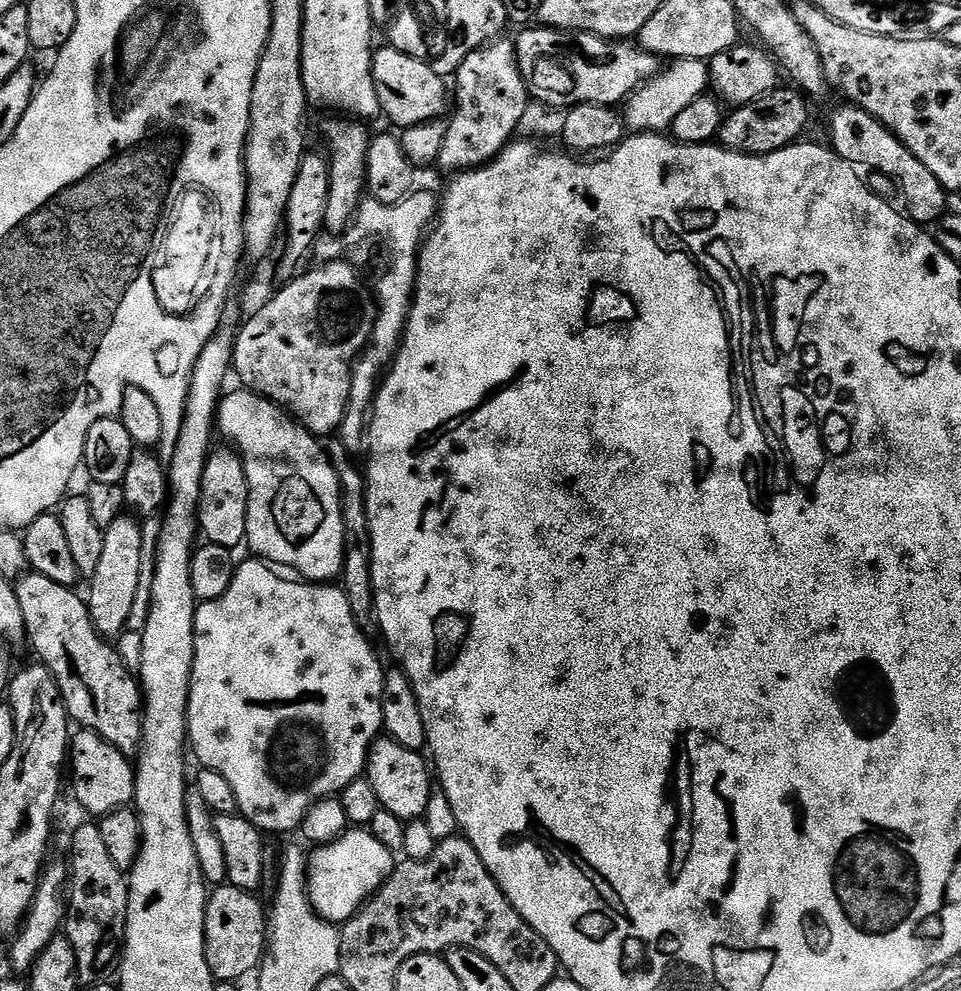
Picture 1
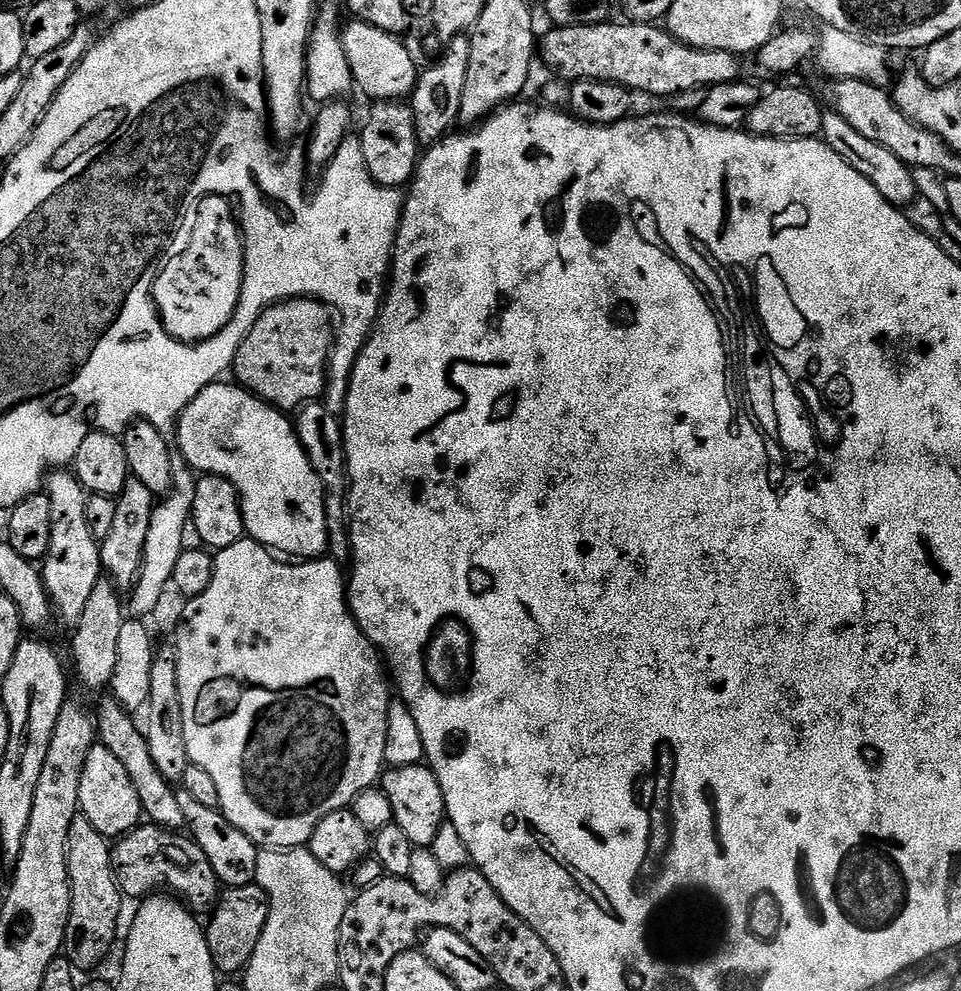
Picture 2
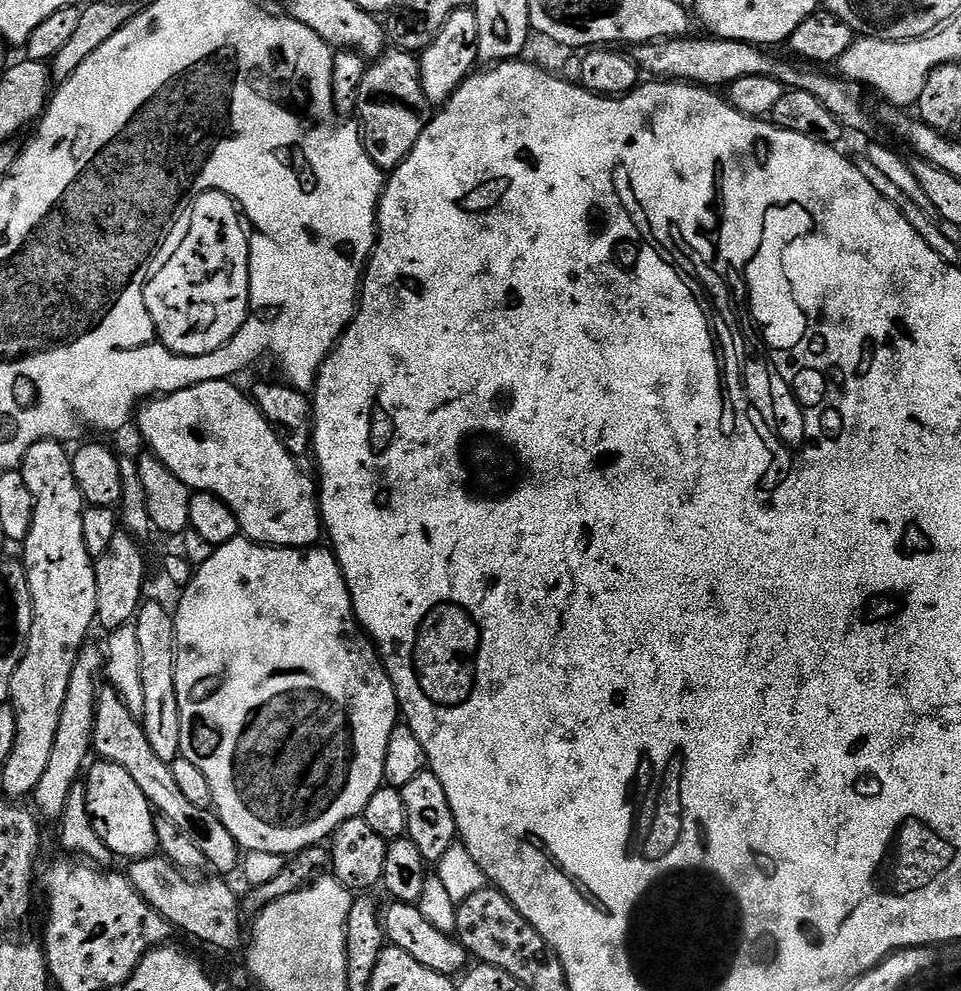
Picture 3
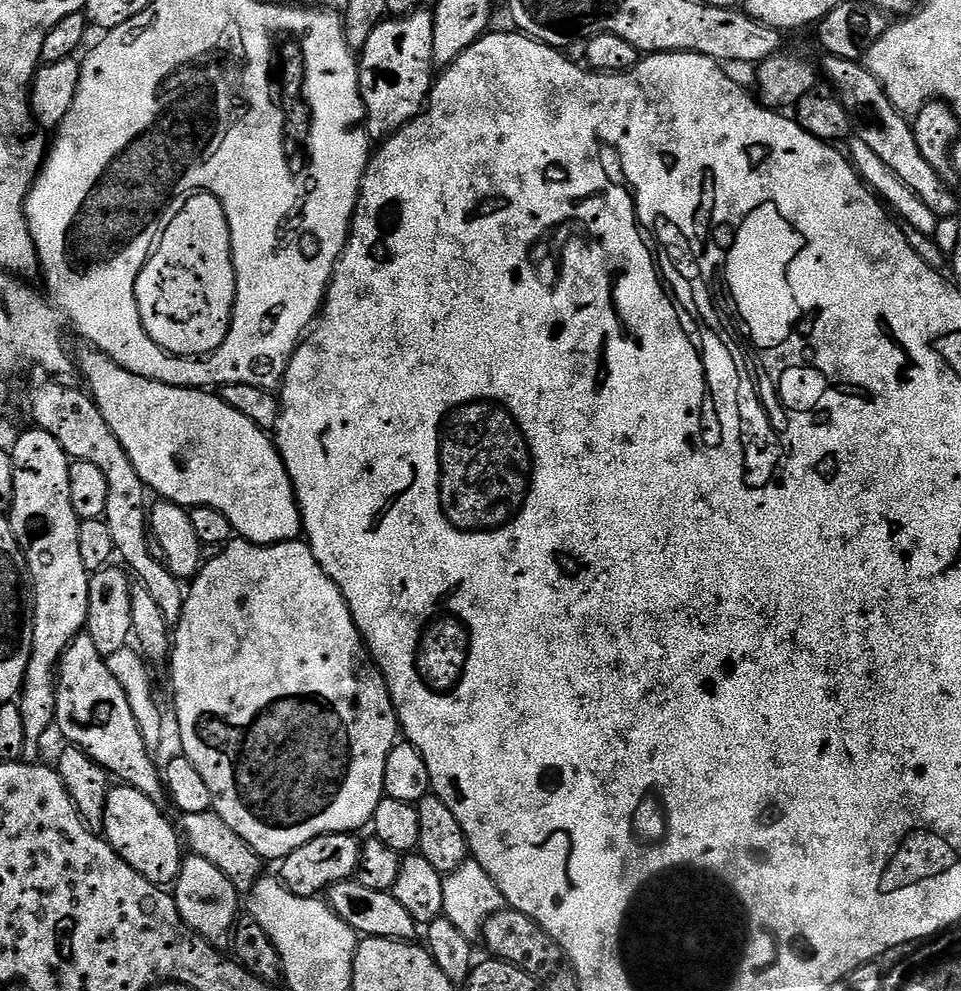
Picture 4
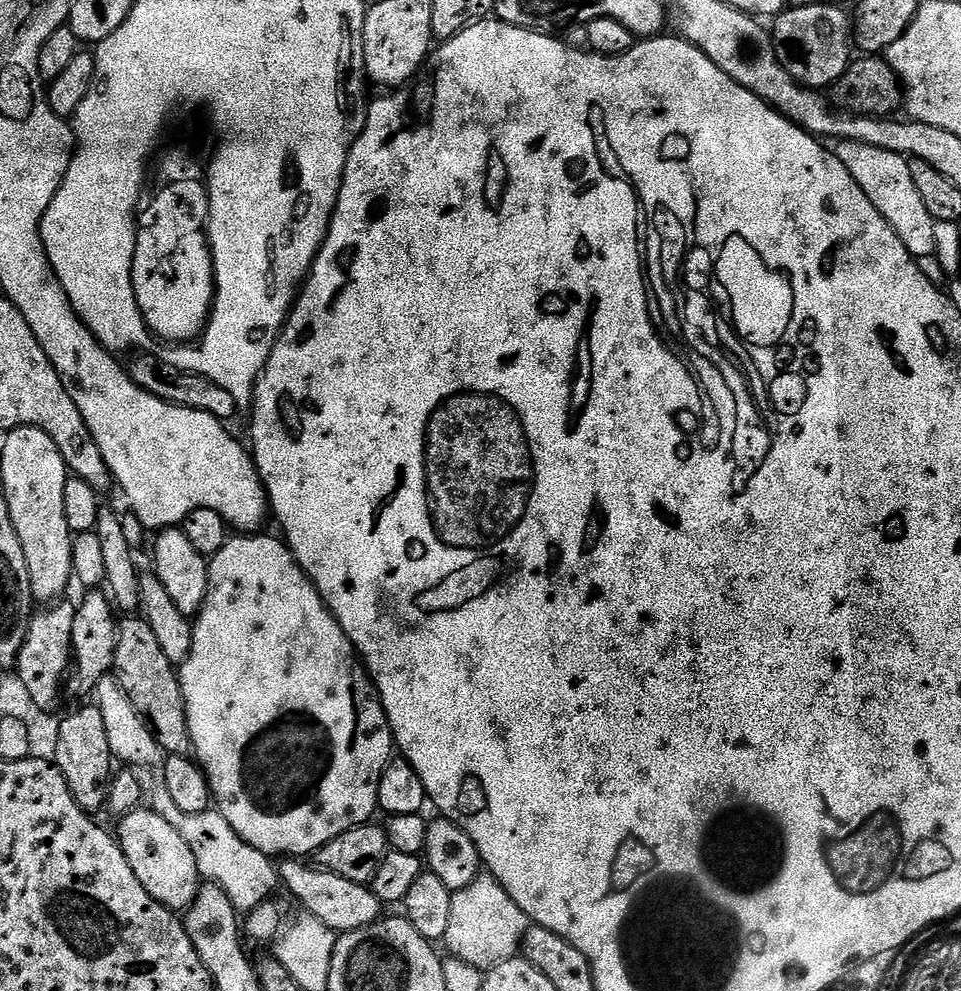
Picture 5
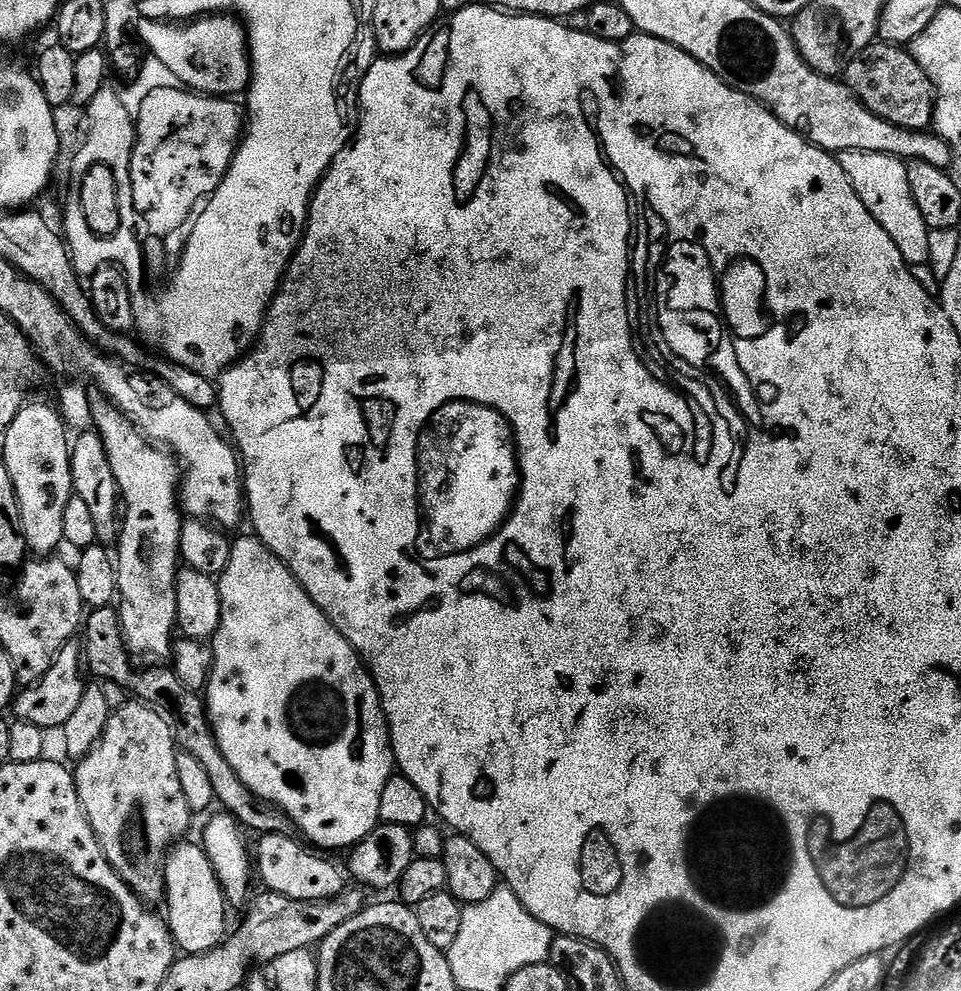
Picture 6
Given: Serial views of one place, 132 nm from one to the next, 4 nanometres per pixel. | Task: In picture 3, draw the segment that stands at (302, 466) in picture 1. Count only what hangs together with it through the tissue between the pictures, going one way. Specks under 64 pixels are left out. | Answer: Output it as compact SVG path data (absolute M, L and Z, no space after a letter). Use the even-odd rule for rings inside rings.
M231 379L211 380L210 382L195 384L189 388L183 388L177 392L170 392L166 396L149 399L138 412L138 420L140 416L140 432L144 435L145 442L152 447L149 449L151 449L158 459L160 459L187 488L192 489L193 493L212 492L219 500L226 502L226 506L230 506L230 510L238 518L240 531L247 539L254 540L258 544L267 544L278 548L313 547L313 545L319 541L316 539L322 536L322 521L320 519L317 485L314 483L313 477L311 480L311 478L300 469L303 467L298 463L296 457L288 453L286 446L280 441L280 435L273 430L270 422L266 422L266 418L260 413L260 407L256 405L255 400L249 398L245 393L244 397L232 383L233 381Z

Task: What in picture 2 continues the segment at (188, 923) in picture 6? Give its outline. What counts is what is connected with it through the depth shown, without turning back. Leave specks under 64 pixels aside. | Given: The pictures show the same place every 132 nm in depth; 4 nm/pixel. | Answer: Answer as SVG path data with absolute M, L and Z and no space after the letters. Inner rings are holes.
M93 744L90 754L86 754L86 766L82 766L82 786L78 786L78 794L80 812L92 823L94 830L103 836L122 837L141 823L142 813L134 782L130 782L130 774L126 774L122 762L118 762L118 758L114 758L104 744Z

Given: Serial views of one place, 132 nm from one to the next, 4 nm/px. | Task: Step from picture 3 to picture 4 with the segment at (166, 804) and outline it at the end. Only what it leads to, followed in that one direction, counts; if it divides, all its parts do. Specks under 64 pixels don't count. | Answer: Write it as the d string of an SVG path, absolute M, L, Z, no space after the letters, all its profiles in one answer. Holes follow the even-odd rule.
M81 634L73 638L70 646L62 654L60 667L56 670L56 718L55 731L60 731L68 739L67 743L74 748L80 748L98 766L102 766L117 781L123 782L127 787L146 794L146 798L160 802L165 799L164 778L161 769L156 768L152 761L150 749L146 746L142 734L138 730L138 724L134 718L134 712L130 710L130 702L126 698L126 690L122 690L122 684L114 674L110 674L110 666L105 656L98 654L98 648L94 646L94 638L87 634Z

